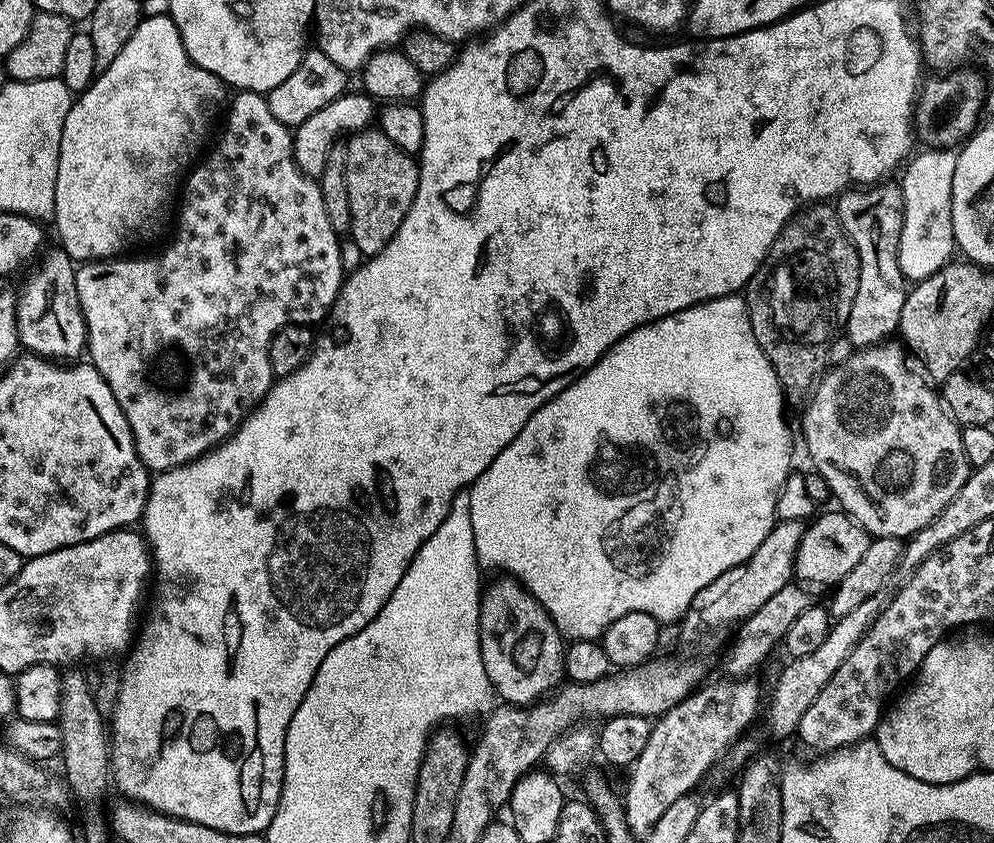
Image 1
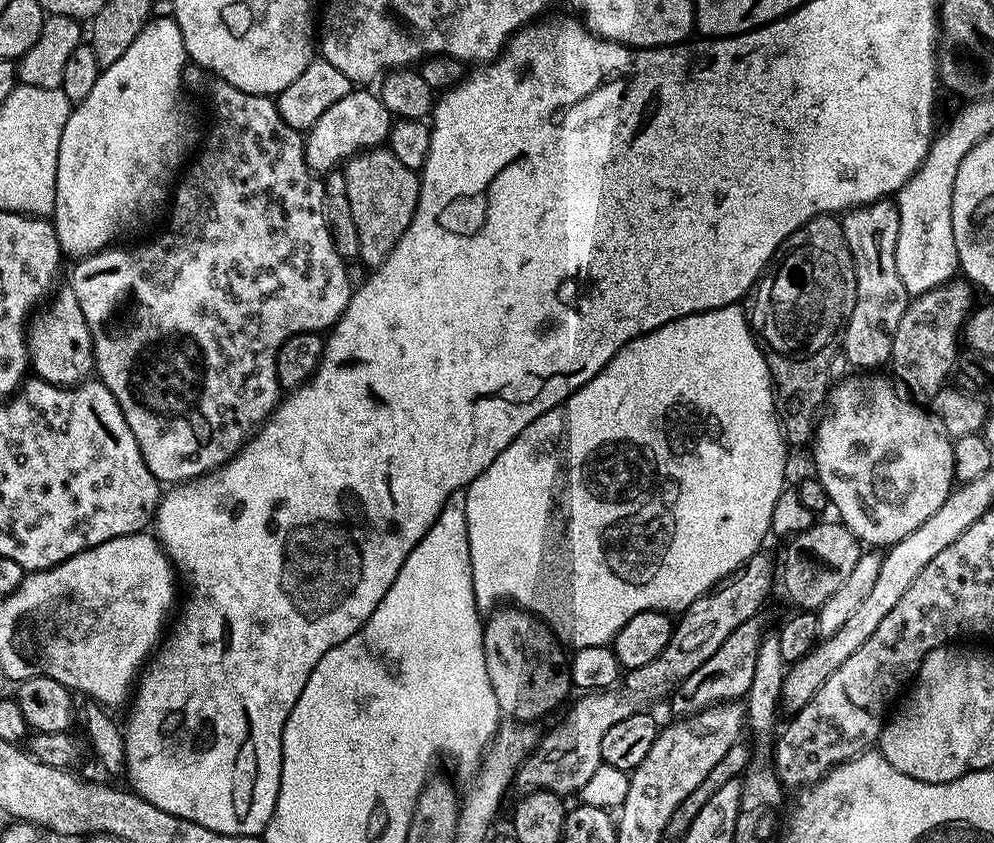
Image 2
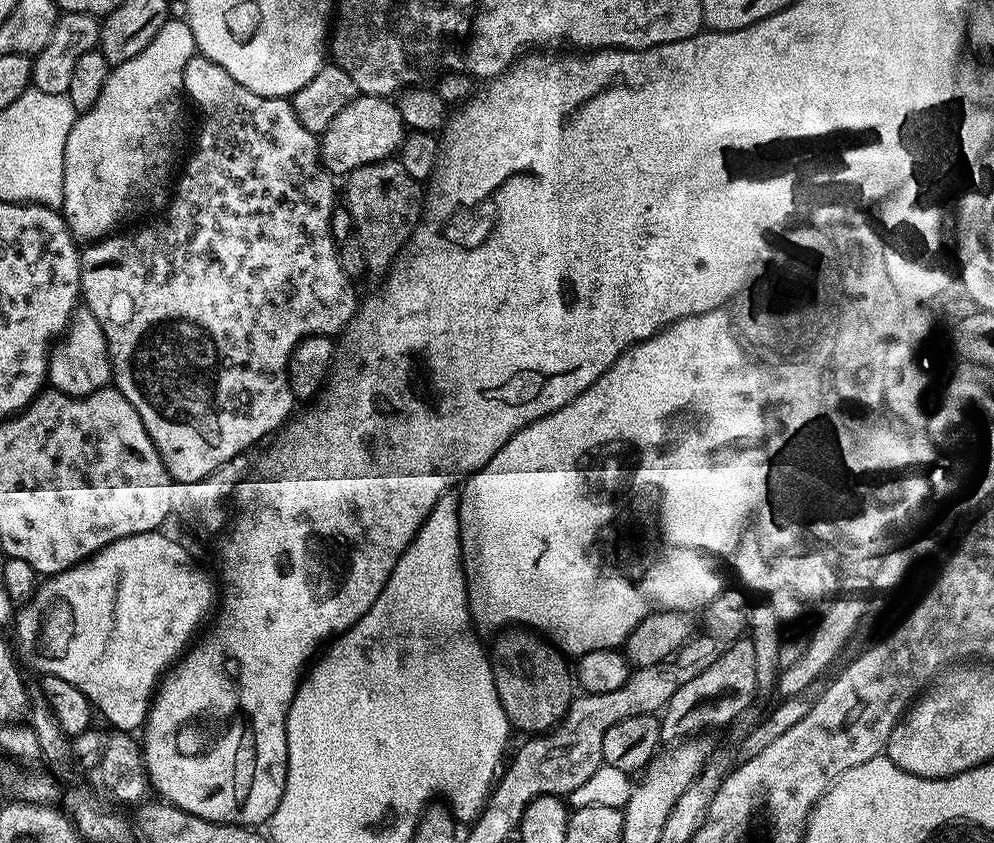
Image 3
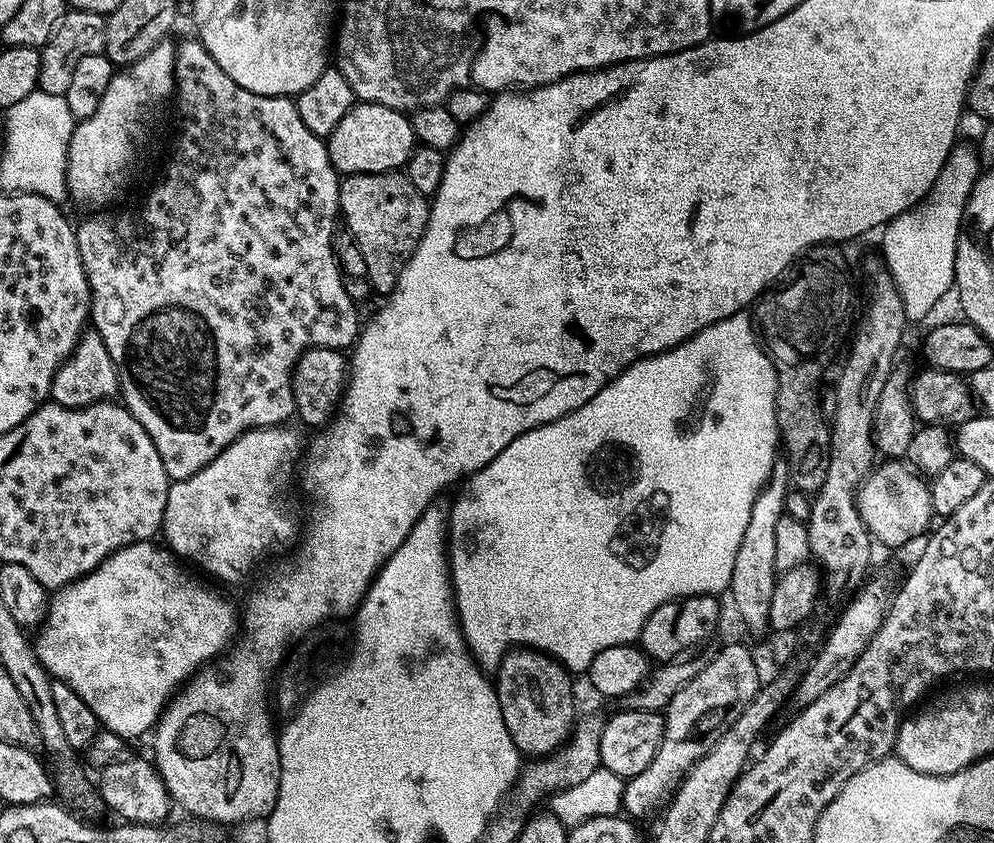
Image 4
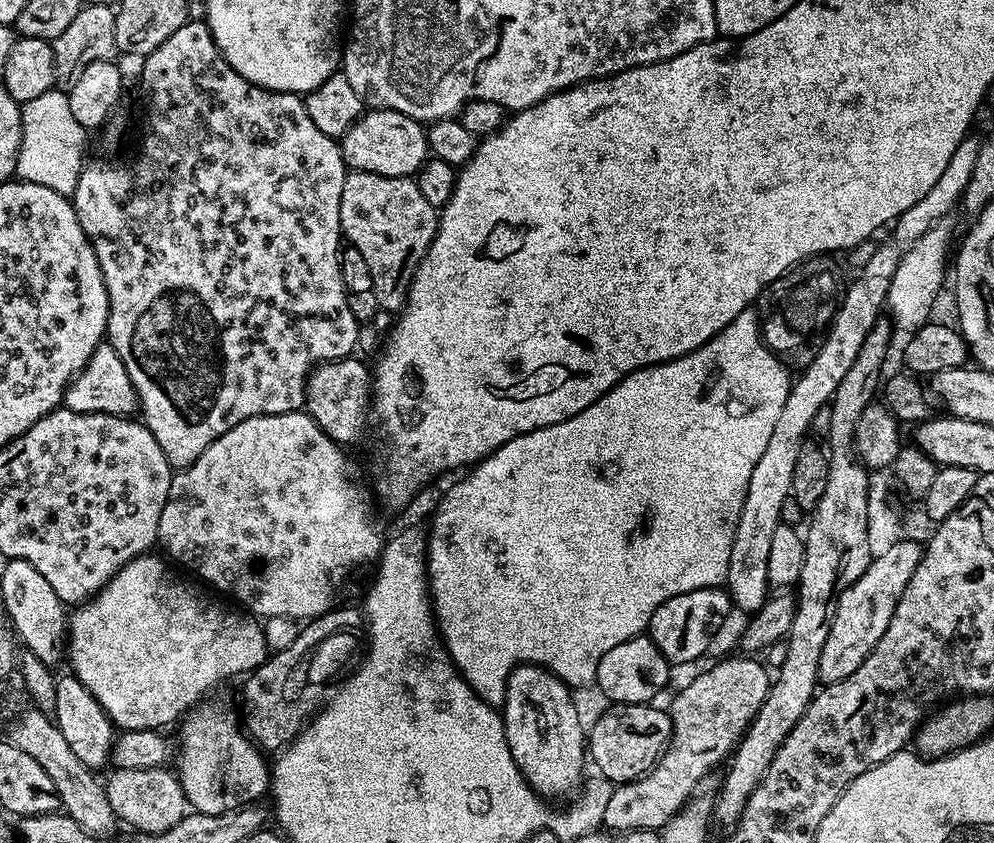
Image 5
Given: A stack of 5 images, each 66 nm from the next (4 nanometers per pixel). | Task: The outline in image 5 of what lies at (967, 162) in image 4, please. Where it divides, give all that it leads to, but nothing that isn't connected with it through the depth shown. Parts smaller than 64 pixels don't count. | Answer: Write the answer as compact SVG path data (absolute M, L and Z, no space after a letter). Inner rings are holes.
M937 226L928 231L922 238L918 238L918 242L914 242L911 248L904 253L904 257L898 262L898 270L892 279L892 285L888 291L887 311L892 311L890 320L897 329L900 328L904 334L911 334L924 324L929 323L932 307L936 304L936 295L940 292L940 287L944 284L944 263L950 260L950 252L948 256L948 232L944 226Z

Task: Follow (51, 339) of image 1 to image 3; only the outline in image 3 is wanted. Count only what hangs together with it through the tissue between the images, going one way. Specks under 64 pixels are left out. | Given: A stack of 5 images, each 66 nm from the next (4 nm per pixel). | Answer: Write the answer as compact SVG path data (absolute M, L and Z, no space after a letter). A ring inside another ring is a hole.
M77 307L62 339L51 349L47 383L67 396L89 396L99 388L109 387L111 380L112 360L108 356L108 343L102 334L102 326L88 307Z

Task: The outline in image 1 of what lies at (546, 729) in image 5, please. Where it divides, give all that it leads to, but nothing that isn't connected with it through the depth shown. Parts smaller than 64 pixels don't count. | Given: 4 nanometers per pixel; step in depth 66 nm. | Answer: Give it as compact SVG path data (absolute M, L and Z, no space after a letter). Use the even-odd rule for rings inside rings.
M503 578L496 580L492 585L483 589L480 597L480 649L482 650L482 662L486 666L486 674L489 682L492 683L495 695L501 696L503 703L508 706L527 706L533 702L539 701L545 694L551 693L565 679L564 674L564 649L565 641L562 639L560 631L554 626L548 611L538 603L538 601L529 594L528 589L515 578Z

